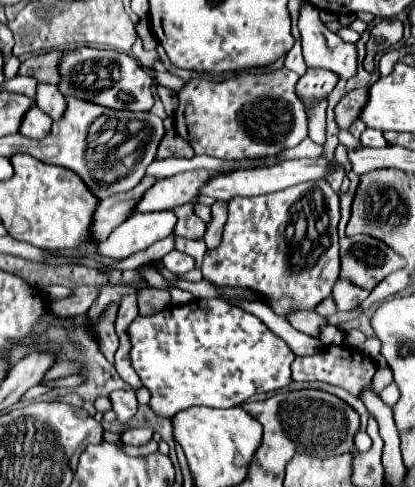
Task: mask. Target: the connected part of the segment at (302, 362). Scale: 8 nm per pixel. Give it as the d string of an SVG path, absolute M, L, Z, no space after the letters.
M331 346L331 348L321 348L317 354L311 356L297 356L293 366L291 366L291 378L295 382L327 382L339 388L345 388L353 396L361 398L363 390L373 392L373 376L375 376L377 364L369 356L365 356L361 350L351 348L351 346Z

